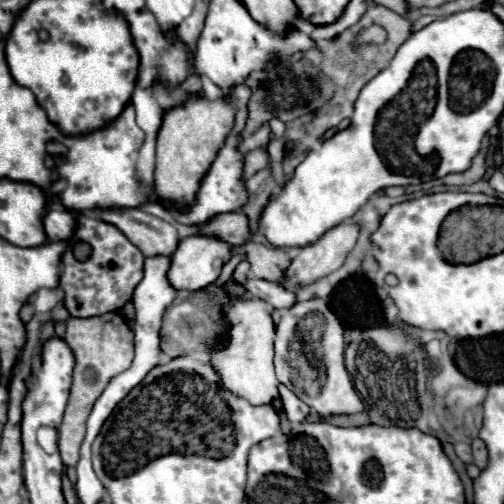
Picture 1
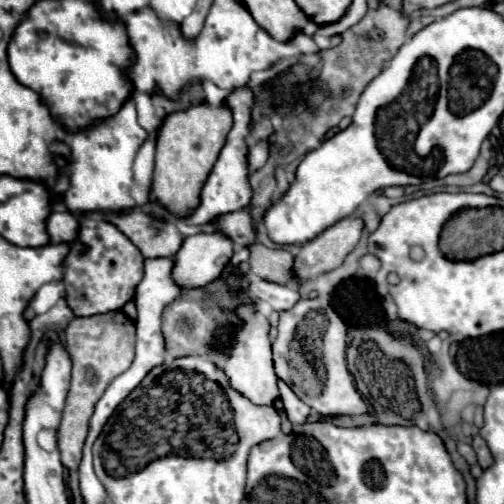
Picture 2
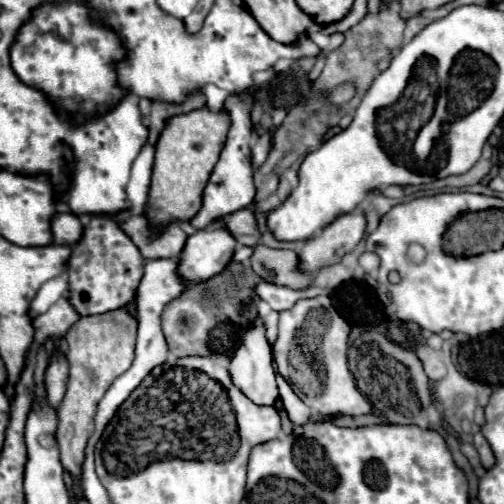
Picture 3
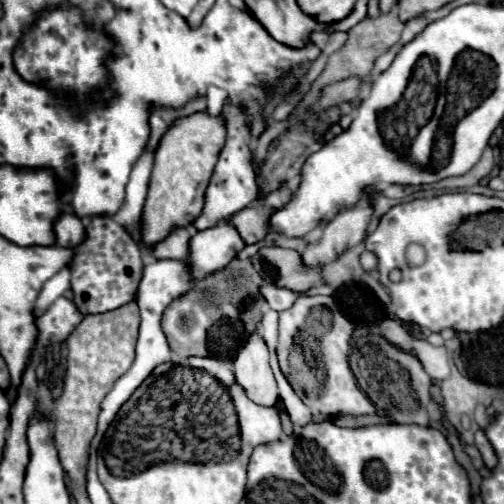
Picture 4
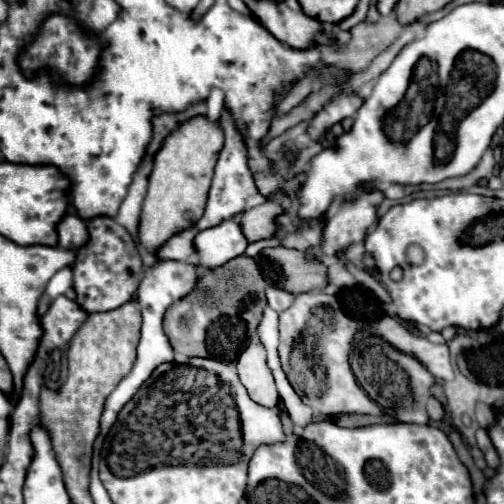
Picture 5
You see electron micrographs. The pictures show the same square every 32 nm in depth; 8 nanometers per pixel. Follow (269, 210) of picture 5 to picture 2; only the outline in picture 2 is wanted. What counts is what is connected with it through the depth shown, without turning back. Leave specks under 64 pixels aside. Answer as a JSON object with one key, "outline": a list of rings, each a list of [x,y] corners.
{"outline":[[[236,210],[236,212],[230,212],[230,214],[218,216],[212,222],[212,226],[214,226],[216,232],[230,238],[236,246],[248,246],[256,238],[254,228],[252,228],[252,218],[246,210]]]}

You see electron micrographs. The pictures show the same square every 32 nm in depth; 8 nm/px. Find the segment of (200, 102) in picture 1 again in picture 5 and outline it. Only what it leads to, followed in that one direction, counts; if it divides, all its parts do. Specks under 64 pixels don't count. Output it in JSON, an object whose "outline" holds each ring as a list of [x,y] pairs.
{"outline":[[[194,116],[172,130],[154,158],[154,168],[148,180],[148,194],[142,202],[142,216],[138,228],[138,242],[148,252],[156,252],[168,236],[190,228],[202,216],[206,196],[212,180],[218,154],[224,146],[224,132],[220,122],[212,122],[206,116]]]}

